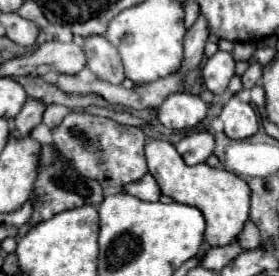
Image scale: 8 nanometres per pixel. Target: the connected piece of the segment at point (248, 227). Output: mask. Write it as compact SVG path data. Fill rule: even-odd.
M247 220L243 232L239 234L239 244L241 248L257 248L261 244L261 234L259 228L253 224L253 220Z

